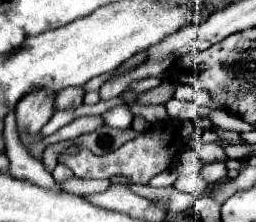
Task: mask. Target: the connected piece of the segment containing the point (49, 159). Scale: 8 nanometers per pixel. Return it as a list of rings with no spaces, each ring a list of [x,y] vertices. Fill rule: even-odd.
[[[70,141],[68,143],[56,143],[56,145],[50,145],[46,151],[44,151],[44,167],[46,167],[46,171],[54,171],[54,167],[56,167],[56,155],[64,149],[64,147],[68,147],[70,145]]]

